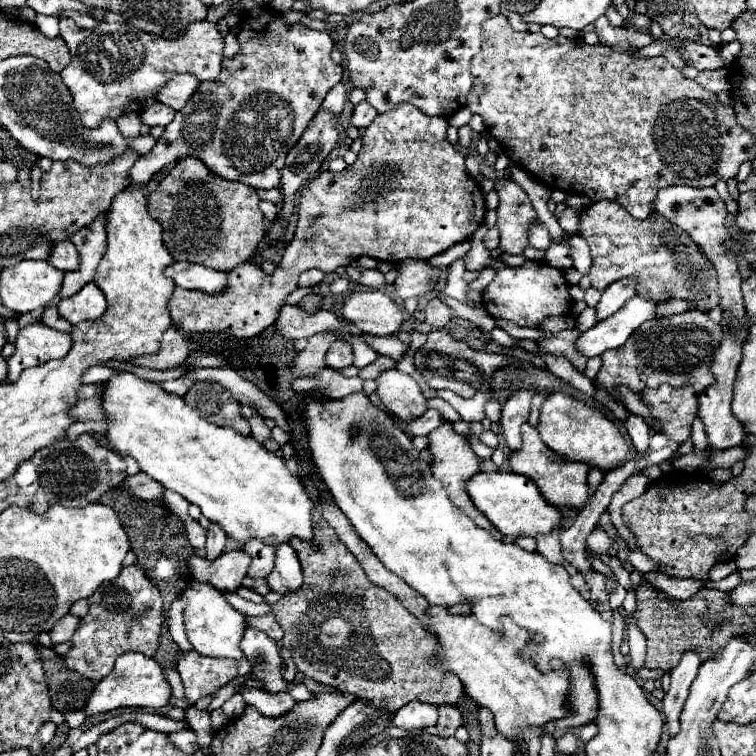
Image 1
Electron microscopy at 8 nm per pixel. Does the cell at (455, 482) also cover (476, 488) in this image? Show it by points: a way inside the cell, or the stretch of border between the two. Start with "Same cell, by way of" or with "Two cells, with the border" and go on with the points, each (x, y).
Two cells, with the border (480, 471), (477, 474), (473, 474), (465, 482), (465, 490), (473, 501), (475, 508), (480, 510), (481, 514), (489, 522), (493, 523), (494, 529)

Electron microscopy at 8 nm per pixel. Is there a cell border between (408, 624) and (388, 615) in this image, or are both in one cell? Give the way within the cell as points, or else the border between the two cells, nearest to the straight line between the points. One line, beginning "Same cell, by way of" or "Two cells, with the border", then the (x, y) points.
Same cell, by way of (397, 619)

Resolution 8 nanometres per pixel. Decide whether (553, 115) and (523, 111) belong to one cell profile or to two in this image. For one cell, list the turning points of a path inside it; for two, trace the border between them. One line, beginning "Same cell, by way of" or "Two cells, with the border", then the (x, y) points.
Same cell, by way of (539, 104)

